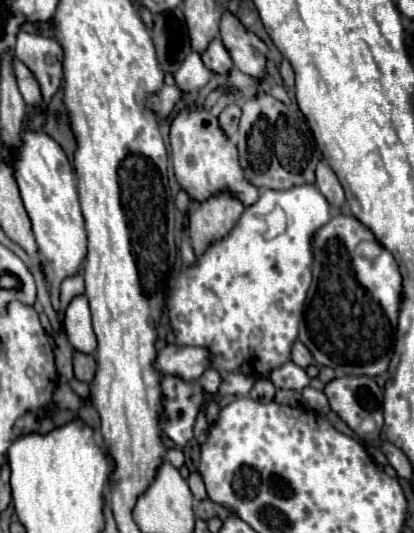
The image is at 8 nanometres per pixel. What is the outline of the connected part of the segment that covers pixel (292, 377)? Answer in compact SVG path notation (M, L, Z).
M292 361L272 369L270 379L278 389L294 389L294 391L302 391L310 383L310 377L306 375L306 371L298 365L294 365Z

